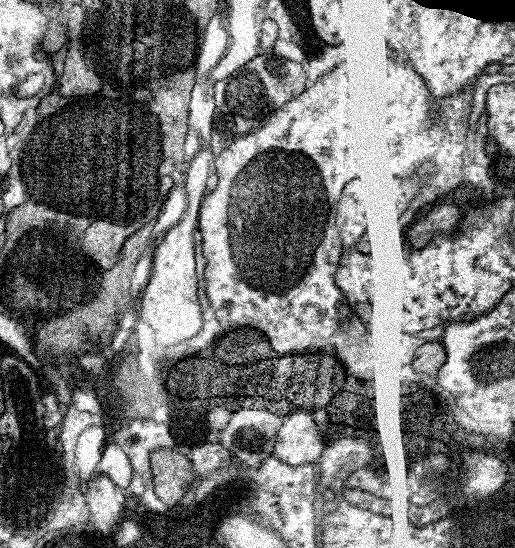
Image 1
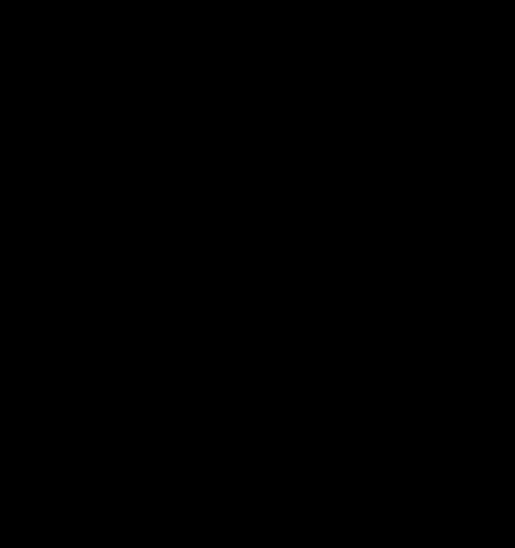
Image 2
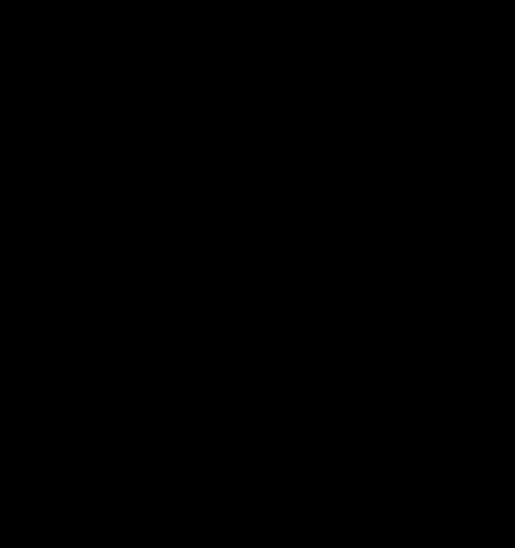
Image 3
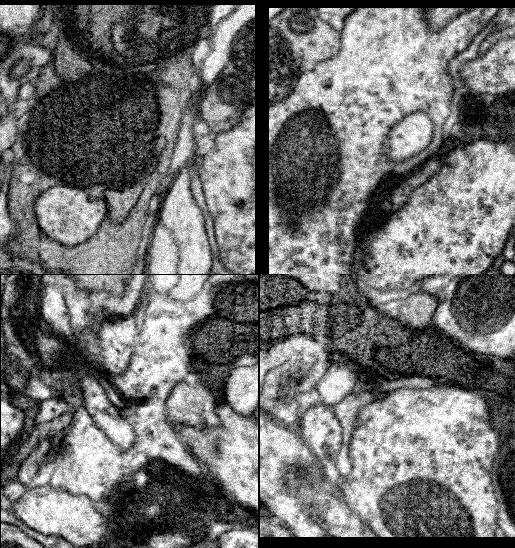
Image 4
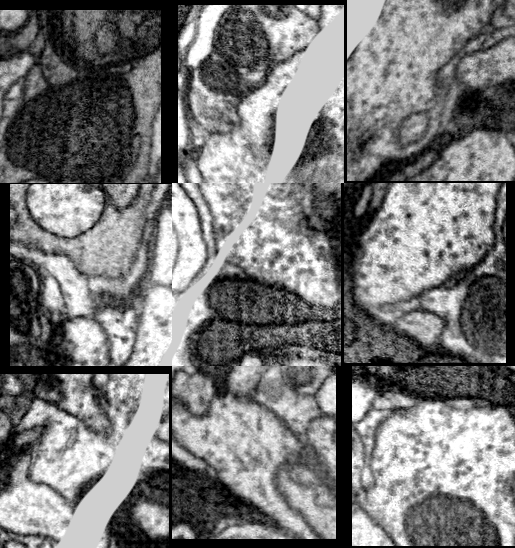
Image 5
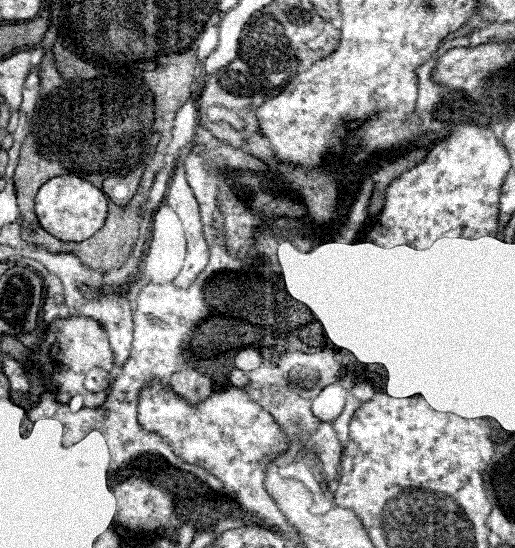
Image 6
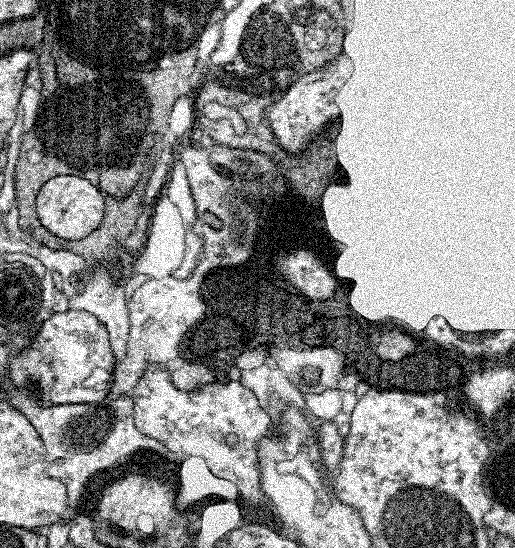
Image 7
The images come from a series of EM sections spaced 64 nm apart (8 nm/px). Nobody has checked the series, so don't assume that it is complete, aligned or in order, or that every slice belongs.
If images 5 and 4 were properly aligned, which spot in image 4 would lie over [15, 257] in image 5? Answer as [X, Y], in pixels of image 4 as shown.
[19, 268]

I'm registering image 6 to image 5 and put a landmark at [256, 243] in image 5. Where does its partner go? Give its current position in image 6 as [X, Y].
[256, 241]

